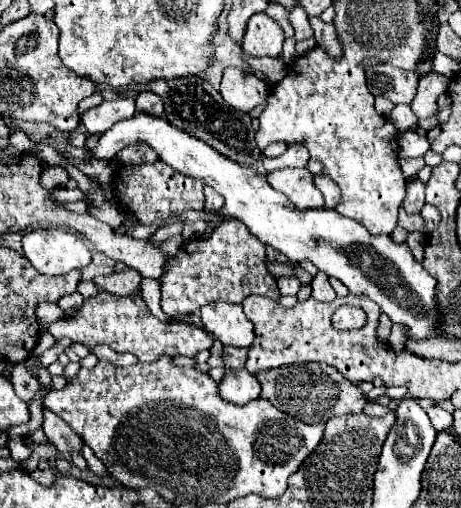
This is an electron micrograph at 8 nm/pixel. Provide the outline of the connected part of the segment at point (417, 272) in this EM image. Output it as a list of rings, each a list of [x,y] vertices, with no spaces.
[[[136,112],[136,116],[132,116],[130,120],[122,120],[120,124],[112,126],[112,130],[104,132],[100,136],[98,146],[94,148],[94,156],[96,158],[114,158],[118,154],[118,150],[122,150],[124,146],[130,146],[130,144],[148,144],[150,148],[156,150],[156,154],[160,156],[160,160],[164,160],[168,166],[176,168],[178,172],[182,172],[186,176],[198,178],[198,180],[202,180],[208,186],[212,186],[216,192],[220,192],[224,196],[224,208],[212,215],[206,214],[204,211],[188,211],[182,213],[180,216],[170,218],[170,220],[153,222],[148,225],[140,224],[127,218],[123,222],[127,228],[127,236],[136,239],[146,239],[159,228],[171,225],[182,219],[196,222],[200,220],[211,221],[224,216],[232,216],[232,218],[242,220],[250,228],[250,232],[262,244],[272,246],[274,250],[286,254],[288,260],[292,260],[292,262],[308,260],[320,272],[324,272],[328,276],[334,276],[340,282],[344,282],[352,294],[356,294],[356,296],[368,296],[370,300],[374,300],[380,306],[380,310],[390,316],[392,322],[408,326],[408,338],[420,340],[420,338],[436,338],[436,336],[440,336],[438,330],[436,330],[436,300],[434,300],[436,298],[436,280],[422,268],[420,262],[414,260],[414,256],[410,254],[410,250],[408,250],[406,244],[396,244],[386,234],[372,236],[372,234],[368,234],[368,230],[362,224],[358,224],[356,220],[352,220],[348,216],[340,216],[336,210],[328,210],[328,208],[322,208],[322,210],[300,210],[300,208],[296,208],[282,192],[276,192],[268,184],[268,180],[266,180],[264,174],[256,172],[250,166],[236,164],[234,160],[230,160],[230,158],[222,156],[220,152],[216,152],[212,146],[208,146],[208,144],[200,142],[198,138],[194,138],[194,136],[190,136],[190,134],[174,128],[172,124],[168,124],[168,120],[156,118],[156,116],[148,116],[146,112]]]

